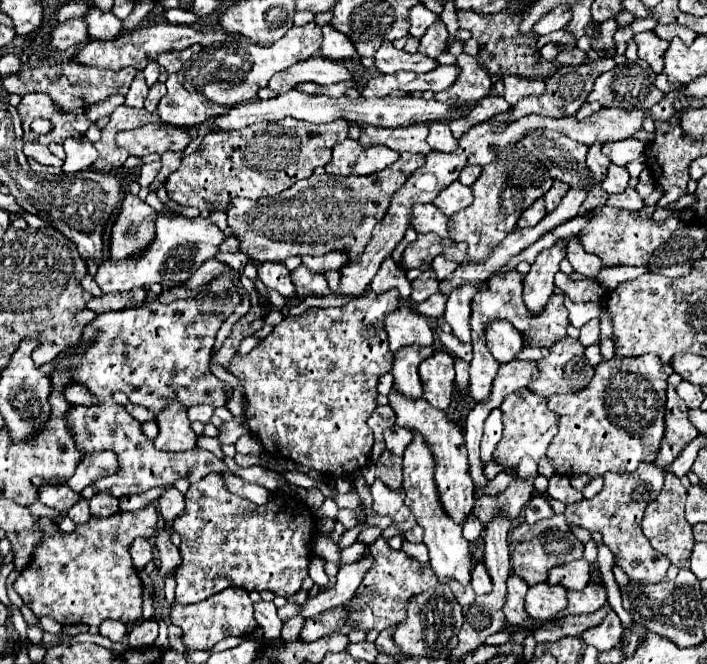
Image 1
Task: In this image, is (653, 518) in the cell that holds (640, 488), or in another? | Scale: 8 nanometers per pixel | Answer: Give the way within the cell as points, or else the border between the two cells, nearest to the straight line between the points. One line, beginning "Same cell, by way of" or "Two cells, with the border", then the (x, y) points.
Two cells, with the border (665, 475), (661, 493), (654, 502), (651, 502), (645, 508), (642, 519), (644, 537), (647, 538), (652, 546)

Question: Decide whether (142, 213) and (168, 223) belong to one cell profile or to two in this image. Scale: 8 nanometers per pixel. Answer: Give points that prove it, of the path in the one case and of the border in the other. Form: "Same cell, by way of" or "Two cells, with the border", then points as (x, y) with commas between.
Two cells, with the border (139, 255), (142, 251), (147, 250), (148, 245), (152, 243), (152, 239), (155, 239), (156, 219), (158, 218), (157, 210), (149, 206), (145, 200)

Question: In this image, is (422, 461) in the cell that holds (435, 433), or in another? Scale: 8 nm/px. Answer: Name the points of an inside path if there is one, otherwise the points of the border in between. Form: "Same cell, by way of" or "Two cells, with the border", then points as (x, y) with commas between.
Two cells, with the border (415, 431), (422, 434), (422, 437), (426, 439), (426, 443), (428, 443), (428, 447), (431, 449), (431, 454), (434, 454), (435, 477)

